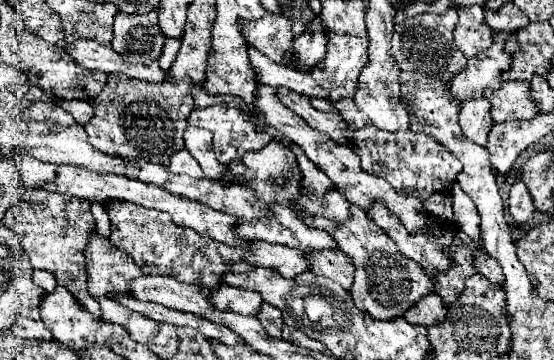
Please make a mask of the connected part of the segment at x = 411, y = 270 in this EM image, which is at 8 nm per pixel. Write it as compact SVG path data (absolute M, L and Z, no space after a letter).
M351 206L351 216L345 224L331 224L331 220L319 216L299 216L307 226L329 232L337 246L353 258L355 280L351 286L351 294L355 296L355 304L359 304L359 308L363 308L363 312L367 312L369 316L375 316L379 320L401 316L421 296L431 294L431 282L423 268L417 266L411 258L403 256L397 250L395 242L387 236L387 232L383 232L373 224L373 220L369 220L363 208Z

